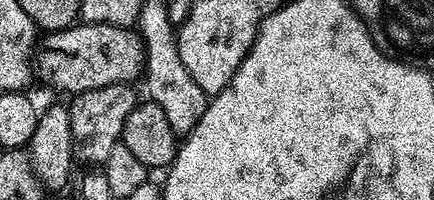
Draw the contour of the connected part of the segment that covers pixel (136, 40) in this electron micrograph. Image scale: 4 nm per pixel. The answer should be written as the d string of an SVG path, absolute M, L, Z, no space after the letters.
M76 23L70 29L56 29L38 42L33 54L33 69L47 85L74 95L88 93L113 83L131 83L144 72L143 41L134 28L122 25Z

